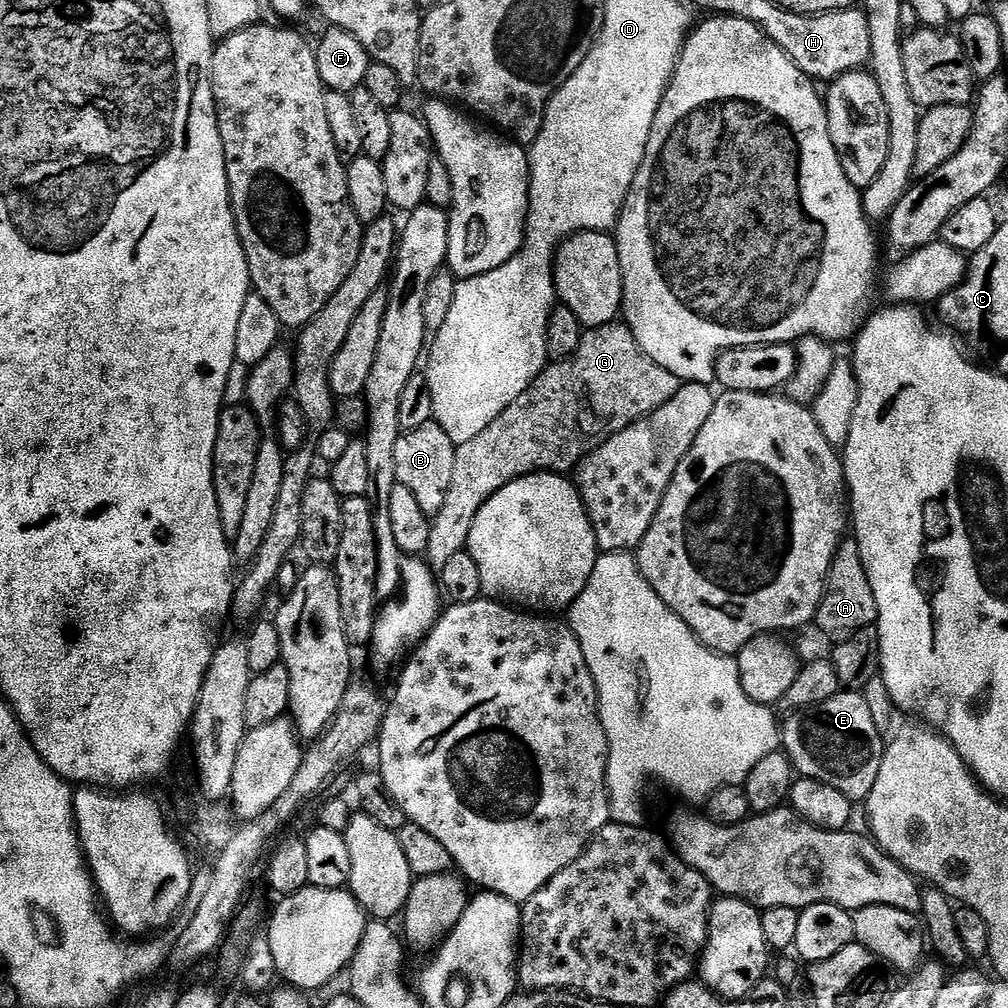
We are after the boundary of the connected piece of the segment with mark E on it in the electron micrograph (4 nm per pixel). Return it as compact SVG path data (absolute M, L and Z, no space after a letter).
M841 690L827 702L822 702L803 712L794 712L782 724L782 750L790 758L793 769L803 779L826 782L826 786L834 786L834 790L842 790L846 798L854 802L867 801L870 790L874 790L874 781L878 778L878 770L882 766L885 737L880 737L880 728L876 725L876 716L868 705L864 692Z

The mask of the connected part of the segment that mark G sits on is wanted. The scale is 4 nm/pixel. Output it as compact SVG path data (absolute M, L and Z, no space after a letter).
M613 322L606 326L587 329L582 342L578 342L578 350L574 350L574 354L570 358L549 363L548 367L541 370L538 374L538 378L534 378L531 386L526 390L522 390L522 394L518 394L518 398L514 398L514 402L510 402L510 406L506 406L506 410L502 410L502 414L498 414L498 418L494 418L494 422L490 422L490 426L486 426L486 430L482 430L482 434L477 434L475 438L470 438L470 442L462 442L456 445L454 474L450 474L450 490L446 490L446 502L442 502L442 510L438 510L438 514L431 517L430 520L430 542L428 543L428 551L426 553L428 567L433 570L439 570L442 566L446 566L446 561L453 554L458 554L467 549L468 539L470 538L470 526L474 522L478 510L495 492L502 490L502 486L506 486L523 476L533 476L535 472L568 474L573 470L579 469L580 461L588 457L595 448L602 446L610 438L614 438L614 434L626 430L633 422L639 420L640 417L648 416L654 410L666 406L666 402L670 402L670 398L674 398L674 394L678 394L681 383L677 376L670 374L670 370L662 370L662 366L658 366L658 362L654 362L654 358L647 356L642 350L642 346L638 346L638 342L631 330L628 329L627 324Z

